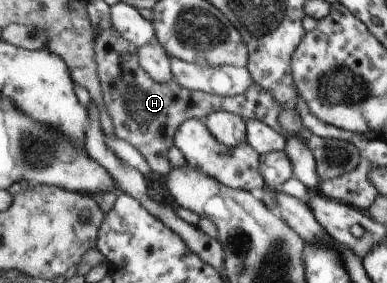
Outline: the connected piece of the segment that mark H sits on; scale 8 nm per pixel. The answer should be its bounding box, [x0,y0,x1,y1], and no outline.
[95,27,289,177]

